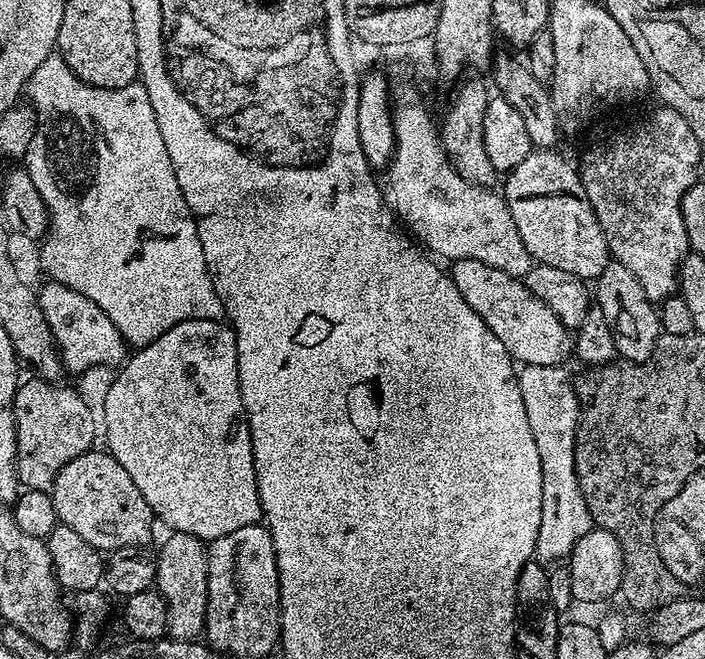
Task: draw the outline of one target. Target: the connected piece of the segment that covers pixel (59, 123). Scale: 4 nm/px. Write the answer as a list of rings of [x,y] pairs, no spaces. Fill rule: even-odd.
[[[53,54],[28,79],[26,100],[36,112],[36,133],[28,150],[26,167],[38,194],[42,196],[50,225],[50,234],[45,235],[39,245],[40,264],[48,275],[45,277],[70,290],[78,290],[78,294],[86,294],[86,298],[103,310],[106,318],[114,322],[125,341],[132,346],[143,346],[162,338],[162,334],[166,334],[170,326],[178,326],[180,320],[220,320],[220,300],[212,290],[212,276],[208,273],[206,258],[202,254],[202,242],[198,242],[196,220],[190,206],[186,206],[186,198],[182,198],[182,186],[178,186],[178,178],[174,178],[174,166],[170,162],[170,154],[166,154],[166,142],[162,142],[162,130],[158,130],[158,118],[154,118],[154,106],[150,106],[150,94],[144,89],[143,83],[133,82],[121,88],[90,86],[72,73],[60,55]]]

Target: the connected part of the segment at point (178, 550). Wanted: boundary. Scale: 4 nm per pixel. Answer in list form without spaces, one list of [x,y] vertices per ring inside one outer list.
[[[169,531],[160,553],[155,553],[155,591],[166,602],[167,635],[174,640],[196,640],[204,631],[208,605],[208,550],[205,541],[194,534]]]

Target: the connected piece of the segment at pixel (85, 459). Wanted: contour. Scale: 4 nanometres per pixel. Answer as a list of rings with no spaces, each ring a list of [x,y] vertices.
[[[96,451],[78,454],[74,462],[66,462],[66,466],[58,470],[50,489],[56,519],[86,538],[86,542],[99,548],[101,553],[139,549],[152,536],[154,517],[150,506],[146,506],[146,498],[142,498],[138,486],[134,486],[130,474],[118,466],[112,453]]]

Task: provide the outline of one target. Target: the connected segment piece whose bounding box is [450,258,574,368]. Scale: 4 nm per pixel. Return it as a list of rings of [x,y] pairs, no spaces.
[[[462,258],[455,261],[451,265],[450,275],[454,286],[458,286],[458,294],[462,294],[462,298],[466,298],[466,302],[470,302],[470,310],[479,314],[482,322],[486,322],[486,326],[490,326],[490,330],[494,330],[494,338],[498,338],[498,342],[502,342],[502,346],[506,346],[513,361],[533,368],[555,368],[565,363],[564,359],[570,356],[574,348],[569,329],[565,328],[564,323],[558,318],[558,314],[554,314],[554,310],[550,310],[550,306],[546,306],[546,302],[542,302],[538,298],[534,298],[534,294],[530,294],[530,290],[521,277],[506,274],[506,270],[494,270],[494,266],[486,266],[486,262],[474,262],[474,258]]]

